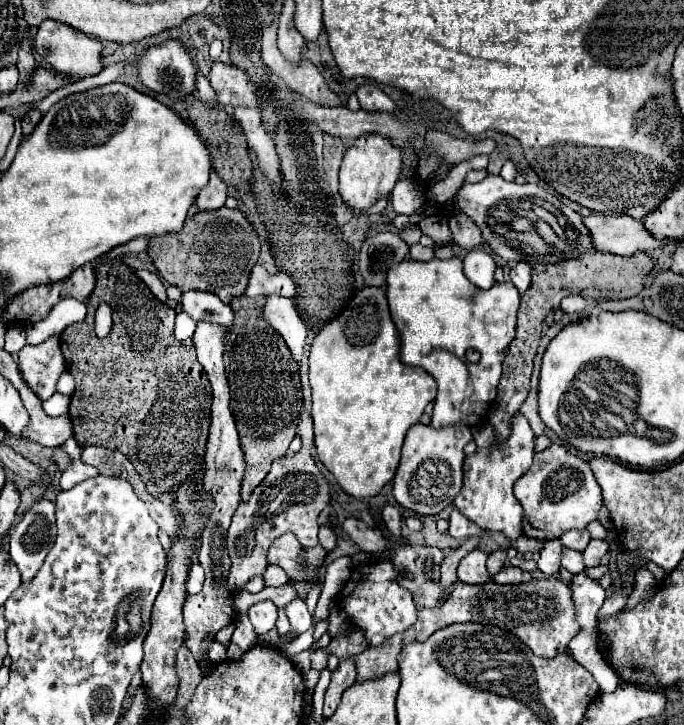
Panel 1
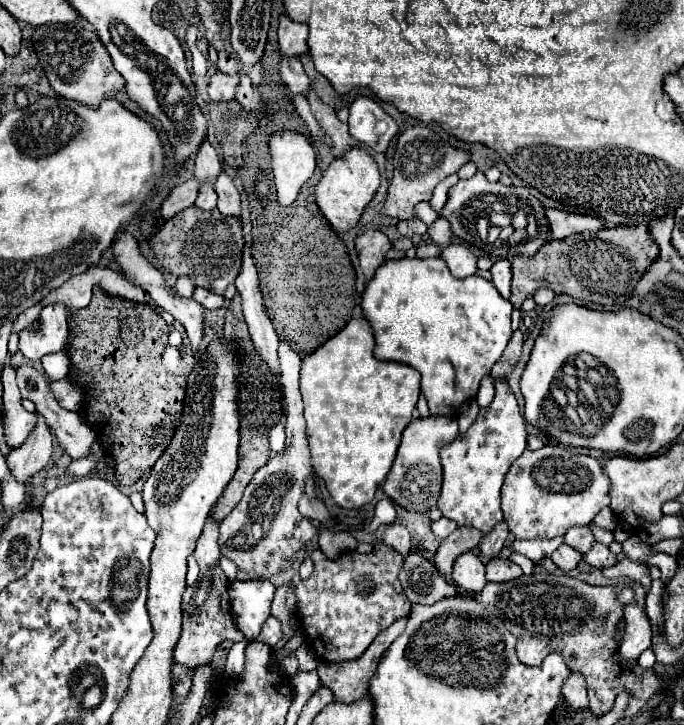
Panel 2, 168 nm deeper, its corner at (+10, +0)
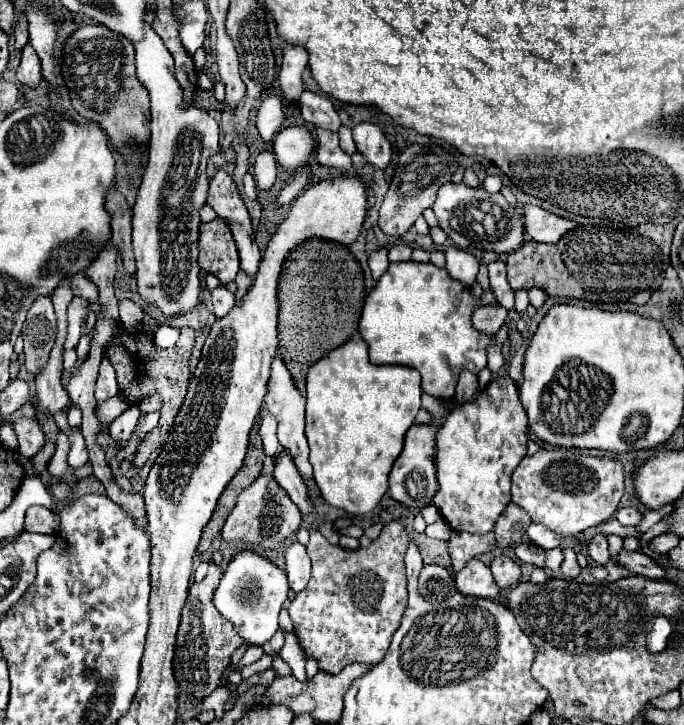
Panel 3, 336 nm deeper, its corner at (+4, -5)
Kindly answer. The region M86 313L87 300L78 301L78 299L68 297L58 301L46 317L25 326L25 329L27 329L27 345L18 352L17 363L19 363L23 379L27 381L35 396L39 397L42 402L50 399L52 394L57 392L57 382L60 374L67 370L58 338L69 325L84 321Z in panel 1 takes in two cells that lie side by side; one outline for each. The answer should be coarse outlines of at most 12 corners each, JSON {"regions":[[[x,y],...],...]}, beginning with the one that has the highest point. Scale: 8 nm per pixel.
{"regions":[[[87,300],[58,301],[46,317],[25,326],[27,344],[60,338],[84,321]],[[54,337],[17,354],[21,375],[44,402],[67,370]]]}

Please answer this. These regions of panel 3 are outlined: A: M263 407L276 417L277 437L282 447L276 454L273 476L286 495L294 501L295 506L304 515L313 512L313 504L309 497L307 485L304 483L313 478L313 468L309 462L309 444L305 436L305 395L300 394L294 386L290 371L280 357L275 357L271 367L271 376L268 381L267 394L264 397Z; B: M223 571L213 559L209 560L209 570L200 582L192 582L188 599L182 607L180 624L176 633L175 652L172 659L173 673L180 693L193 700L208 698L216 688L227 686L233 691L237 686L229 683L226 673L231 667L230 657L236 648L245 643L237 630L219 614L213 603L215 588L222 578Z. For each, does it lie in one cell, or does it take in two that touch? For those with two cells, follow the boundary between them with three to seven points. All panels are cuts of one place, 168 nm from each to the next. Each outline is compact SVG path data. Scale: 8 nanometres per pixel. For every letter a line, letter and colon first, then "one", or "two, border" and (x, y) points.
A: two, border (282, 448), (291, 456), (295, 467), (305, 479)
B: one

